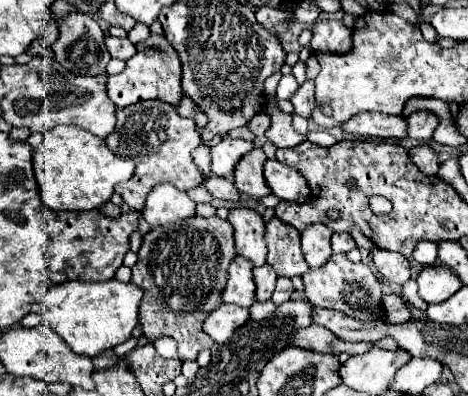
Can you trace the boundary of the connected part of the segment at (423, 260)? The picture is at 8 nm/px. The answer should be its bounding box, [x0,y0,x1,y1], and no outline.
[412,241,438,265]

